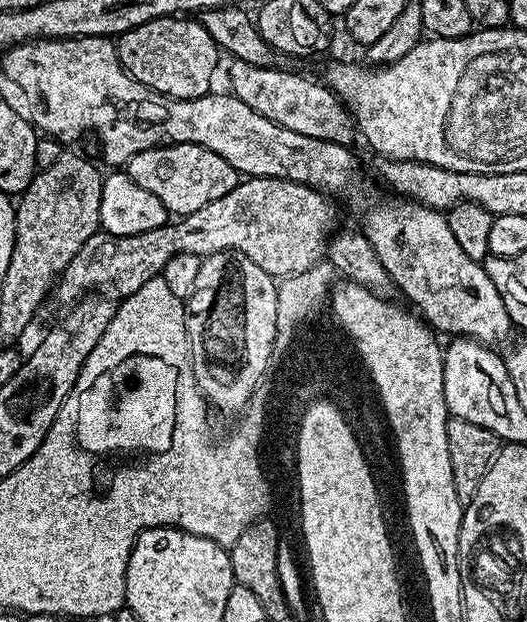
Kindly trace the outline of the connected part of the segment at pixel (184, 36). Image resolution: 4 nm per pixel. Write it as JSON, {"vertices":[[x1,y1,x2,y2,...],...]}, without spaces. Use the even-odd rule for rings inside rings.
{"vertices":[[191,16,151,19,118,35,121,64,141,84,170,98,200,98,212,93,211,81,215,78,221,51,202,21,193,19]]}

